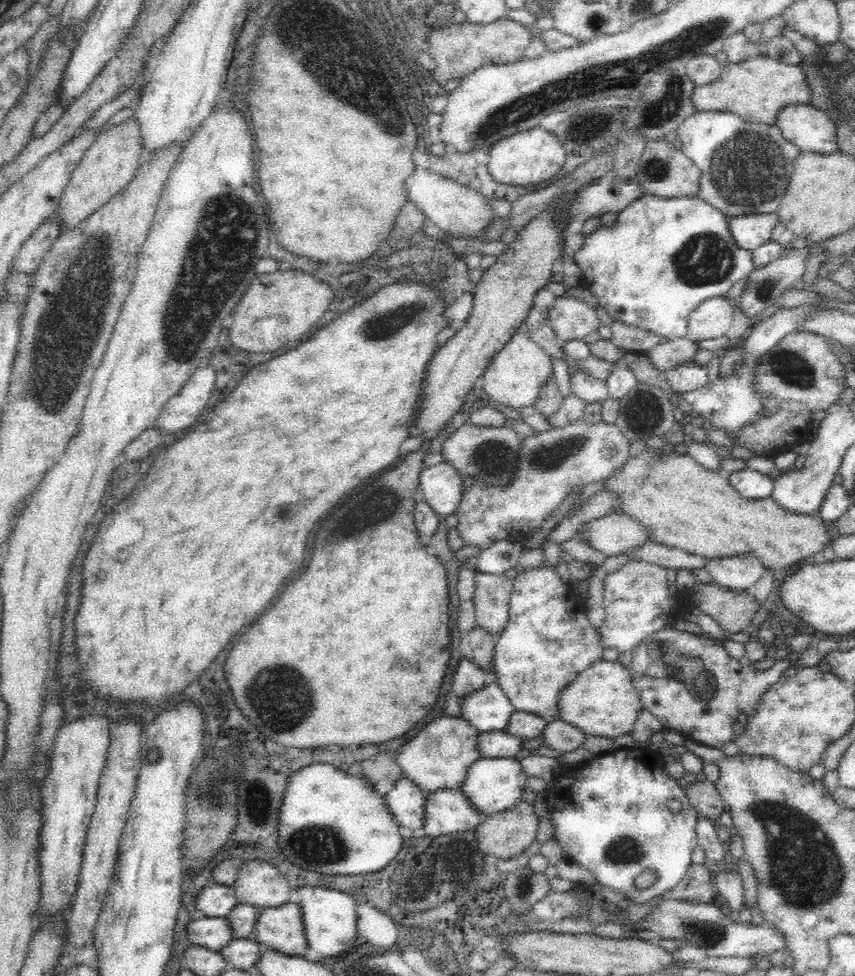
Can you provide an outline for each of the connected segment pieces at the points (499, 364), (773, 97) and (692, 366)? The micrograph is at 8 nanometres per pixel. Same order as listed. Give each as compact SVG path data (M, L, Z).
M518 330L496 352L484 370L477 385L477 397L485 397L515 409L532 406L539 398L540 387L552 376L549 354L538 343Z
M760 51L758 56L744 62L736 64L725 63L719 78L714 82L694 86L690 99L692 99L691 103L694 107L694 112L728 112L743 117L745 121L774 125L776 115L788 104L810 104L811 89L808 88L807 77L804 76L804 71L800 64L784 64L770 58L765 51Z
M696 361L684 362L674 368L663 371L667 384L678 392L690 392L708 382L708 371Z

